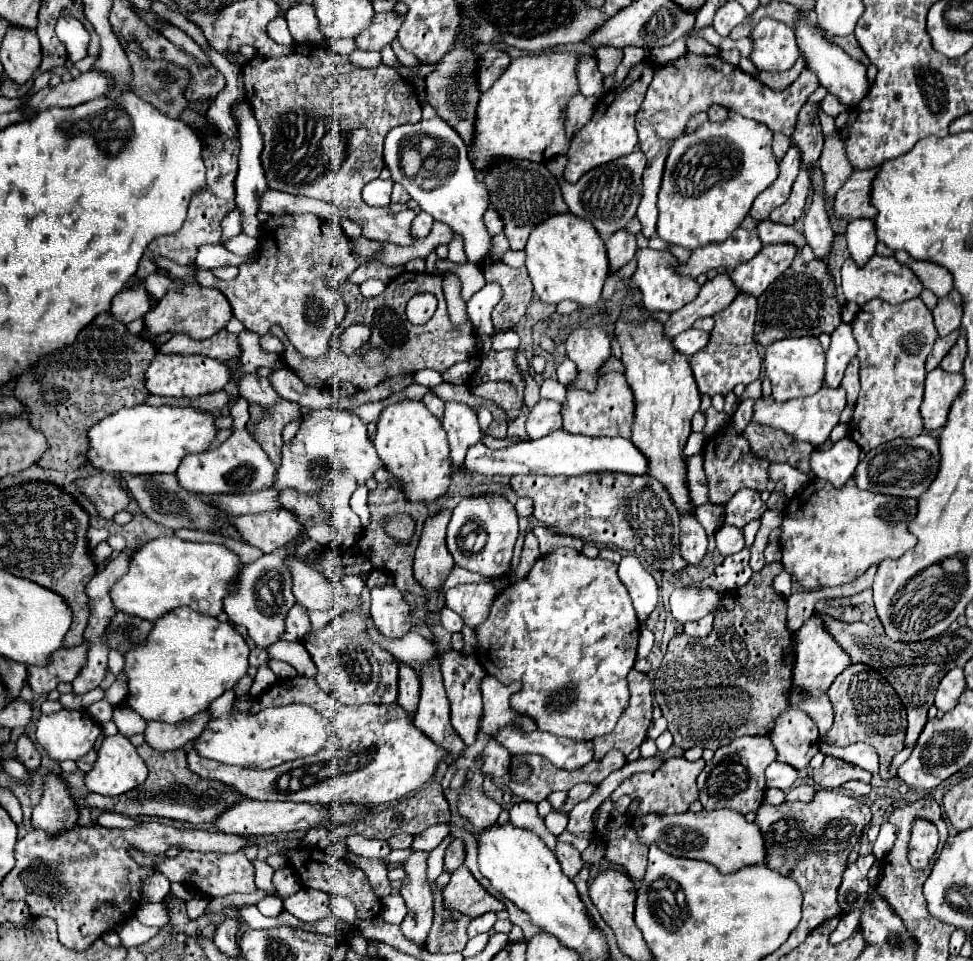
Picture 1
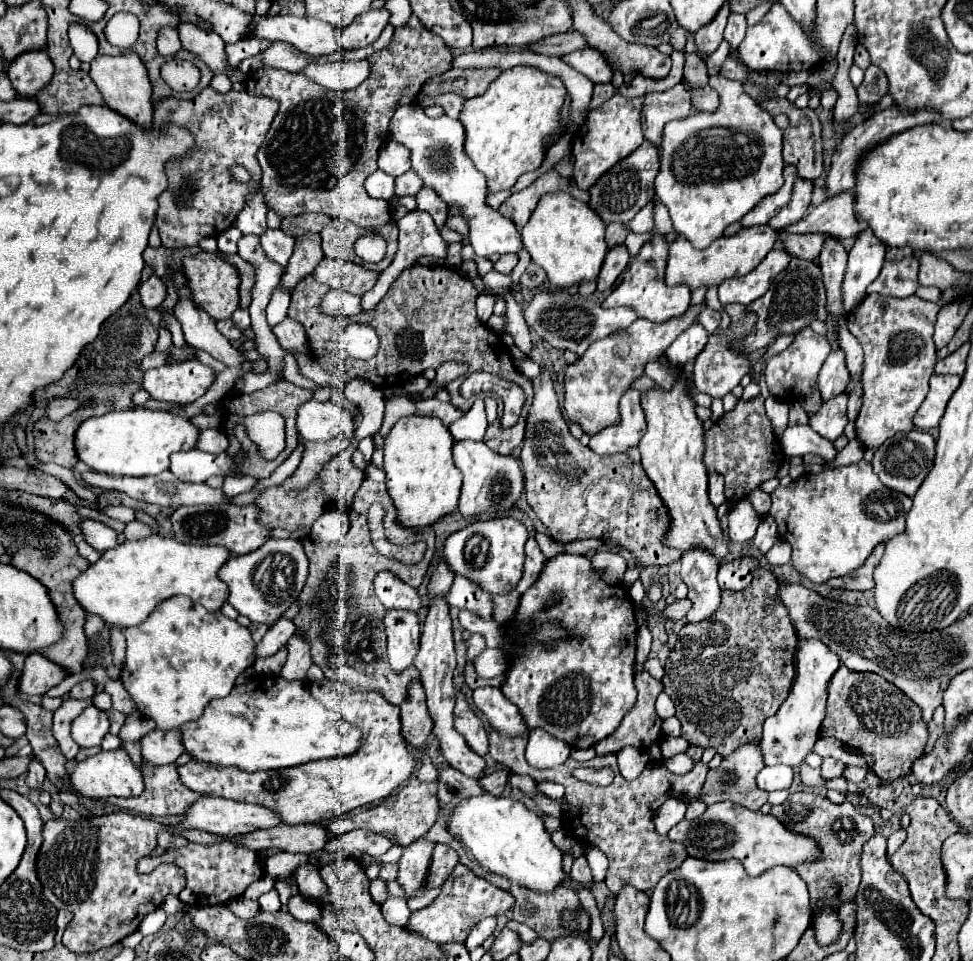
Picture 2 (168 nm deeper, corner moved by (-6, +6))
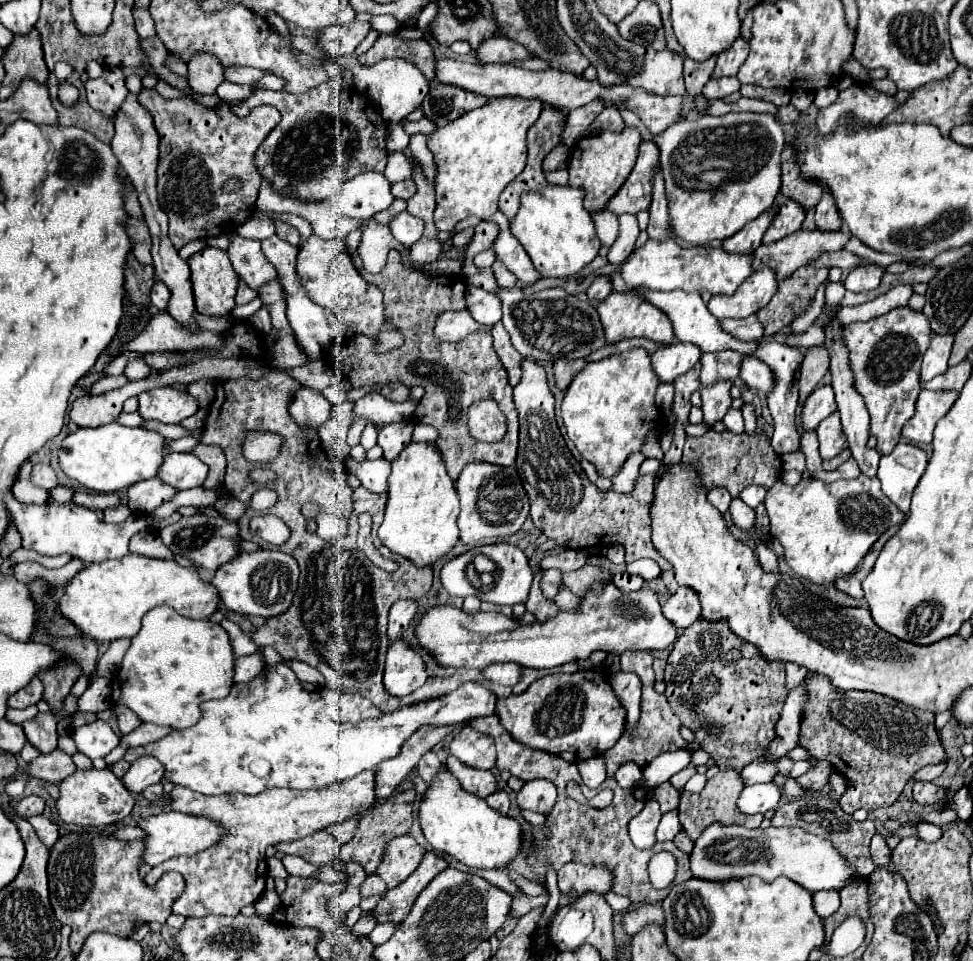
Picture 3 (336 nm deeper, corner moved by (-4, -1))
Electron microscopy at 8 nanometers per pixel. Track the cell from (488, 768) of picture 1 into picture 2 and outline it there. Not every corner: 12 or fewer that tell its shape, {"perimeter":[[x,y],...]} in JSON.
{"perimeter":[[508,770],[482,776],[480,784],[492,796],[500,796],[508,784]]}

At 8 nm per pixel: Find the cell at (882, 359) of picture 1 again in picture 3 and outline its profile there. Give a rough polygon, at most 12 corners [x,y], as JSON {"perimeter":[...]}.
{"perimeter":[[908,307],[844,327],[876,451],[890,453],[920,393],[930,343]]}

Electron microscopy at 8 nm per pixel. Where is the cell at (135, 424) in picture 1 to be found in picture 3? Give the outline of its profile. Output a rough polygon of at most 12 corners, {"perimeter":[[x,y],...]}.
{"perimeter":[[120,423],[80,427],[60,469],[96,493],[156,477],[164,437]]}

